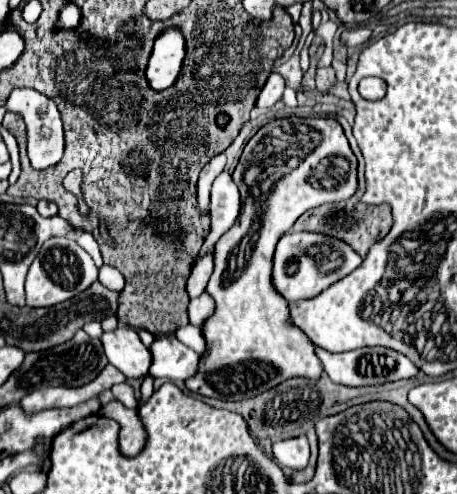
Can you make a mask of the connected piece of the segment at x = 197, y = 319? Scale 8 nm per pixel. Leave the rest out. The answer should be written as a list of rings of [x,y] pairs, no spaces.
[[[203,292],[201,296],[197,296],[189,302],[189,310],[187,310],[189,312],[189,322],[201,328],[205,324],[207,316],[211,316],[213,310],[215,310],[215,304],[213,304],[211,296],[207,296],[207,292]]]

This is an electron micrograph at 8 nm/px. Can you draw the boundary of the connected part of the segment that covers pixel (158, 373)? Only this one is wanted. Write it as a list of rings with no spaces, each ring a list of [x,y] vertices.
[[[173,334],[157,336],[149,348],[153,362],[149,374],[153,378],[167,378],[171,382],[187,382],[199,370],[199,356],[181,344]]]

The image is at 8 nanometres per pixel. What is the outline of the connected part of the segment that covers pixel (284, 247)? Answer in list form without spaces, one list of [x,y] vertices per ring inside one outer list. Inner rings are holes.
[[[293,232],[281,236],[273,256],[273,272],[271,282],[273,288],[289,302],[295,304],[299,300],[311,300],[319,296],[319,292],[327,290],[331,284],[349,276],[361,264],[359,254],[355,254],[341,240],[333,240],[329,236],[311,234],[311,232]]]

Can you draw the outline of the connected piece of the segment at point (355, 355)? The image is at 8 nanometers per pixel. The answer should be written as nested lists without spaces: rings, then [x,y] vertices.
[[[315,346],[315,354],[319,356],[323,370],[335,384],[353,386],[353,388],[405,380],[405,378],[417,376],[417,372],[419,372],[417,366],[407,356],[403,356],[395,350],[389,350],[389,348],[359,348],[359,350],[351,350],[351,352],[343,352],[343,354],[333,354],[333,352],[327,352],[327,350]]]

